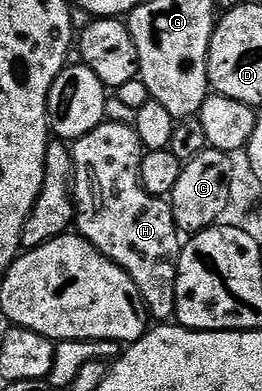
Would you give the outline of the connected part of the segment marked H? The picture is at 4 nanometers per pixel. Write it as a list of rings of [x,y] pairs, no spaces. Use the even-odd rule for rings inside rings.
[[[102,121],[94,132],[75,139],[70,149],[74,167],[75,233],[122,267],[130,280],[138,284],[149,315],[157,323],[167,323],[176,313],[176,263],[180,261],[182,234],[176,228],[171,201],[155,198],[140,182],[146,151],[135,125]]]

